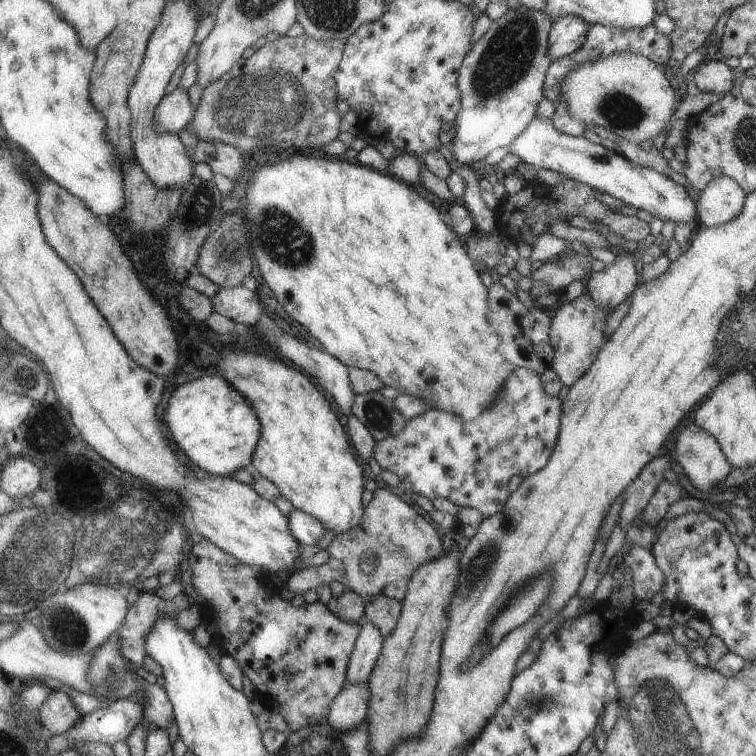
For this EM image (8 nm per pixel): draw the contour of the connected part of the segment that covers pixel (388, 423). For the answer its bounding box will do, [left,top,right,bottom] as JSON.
[350,391,406,441]

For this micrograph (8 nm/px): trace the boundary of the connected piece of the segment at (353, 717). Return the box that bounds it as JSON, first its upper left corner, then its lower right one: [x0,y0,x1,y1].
[325,683,367,733]

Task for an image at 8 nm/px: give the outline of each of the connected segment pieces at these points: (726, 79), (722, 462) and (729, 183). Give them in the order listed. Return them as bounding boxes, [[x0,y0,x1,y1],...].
[[693,60,734,94],[674,422,729,492],[695,178,745,226]]

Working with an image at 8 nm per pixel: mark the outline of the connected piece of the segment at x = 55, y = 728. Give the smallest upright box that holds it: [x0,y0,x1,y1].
[38,690,81,736]

